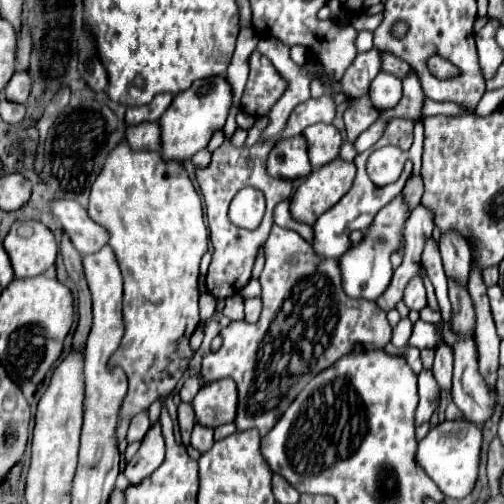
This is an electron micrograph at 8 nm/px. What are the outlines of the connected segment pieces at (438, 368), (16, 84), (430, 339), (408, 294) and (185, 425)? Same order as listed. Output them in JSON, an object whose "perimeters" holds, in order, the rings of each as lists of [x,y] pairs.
{"perimeters":[[[[440,345],[440,349],[436,349],[436,359],[434,359],[434,377],[438,381],[438,385],[450,393],[452,391],[452,349],[448,351],[448,345]]],[[[18,71],[12,81],[6,85],[4,89],[4,97],[8,101],[14,101],[14,103],[26,103],[28,95],[30,95],[30,89],[32,89],[32,79],[26,71]]],[[[416,321],[412,337],[408,341],[410,345],[424,349],[424,347],[434,347],[436,345],[436,329],[432,329],[426,321]]],[[[412,277],[410,283],[404,289],[404,303],[408,309],[424,309],[426,307],[426,289],[424,283],[420,281],[420,277]]],[[[178,407],[178,423],[180,423],[180,433],[182,433],[182,443],[190,445],[190,433],[196,423],[194,409],[192,407]]]]}

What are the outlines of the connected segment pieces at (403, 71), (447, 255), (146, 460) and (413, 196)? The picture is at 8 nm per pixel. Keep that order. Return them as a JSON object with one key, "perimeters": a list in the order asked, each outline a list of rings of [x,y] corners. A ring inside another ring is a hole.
{"perimeters":[[[[384,53],[384,71],[392,73],[396,77],[408,77],[412,73],[412,67],[404,59],[400,59],[392,53],[388,53],[388,55]]],[[[446,231],[440,237],[440,255],[446,275],[456,277],[456,281],[462,281],[466,285],[472,263],[472,253],[466,239],[456,231]]],[[[158,420],[148,429],[146,437],[142,439],[142,447],[130,459],[124,475],[132,483],[140,483],[144,477],[148,477],[152,471],[156,471],[162,461],[164,461],[164,438]]],[[[414,173],[408,181],[406,181],[406,187],[404,187],[404,203],[406,203],[406,207],[408,207],[408,211],[414,211],[418,205],[420,205],[420,201],[422,201],[422,193],[424,193],[424,185],[422,185],[422,177],[420,177],[420,173]]]]}

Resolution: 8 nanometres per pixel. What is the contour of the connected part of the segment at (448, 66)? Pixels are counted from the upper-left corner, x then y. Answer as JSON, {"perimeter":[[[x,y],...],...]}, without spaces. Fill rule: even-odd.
{"perimeter":[[[432,57],[432,61],[428,61],[428,67],[432,73],[436,73],[436,77],[456,77],[460,73],[455,65],[441,57]]]}

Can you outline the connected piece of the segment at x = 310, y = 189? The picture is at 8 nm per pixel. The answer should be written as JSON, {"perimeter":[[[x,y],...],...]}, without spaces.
{"perimeter":[[[340,157],[314,169],[290,199],[290,213],[296,221],[314,225],[316,219],[334,207],[352,187],[356,165]]]}

